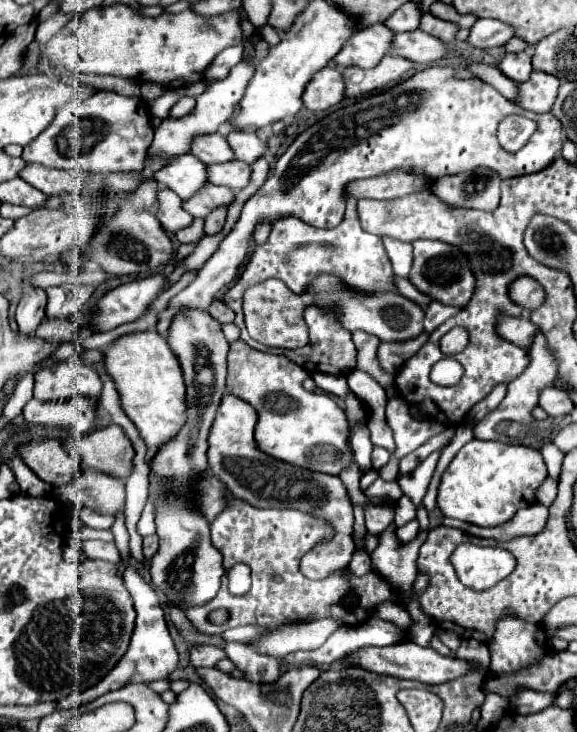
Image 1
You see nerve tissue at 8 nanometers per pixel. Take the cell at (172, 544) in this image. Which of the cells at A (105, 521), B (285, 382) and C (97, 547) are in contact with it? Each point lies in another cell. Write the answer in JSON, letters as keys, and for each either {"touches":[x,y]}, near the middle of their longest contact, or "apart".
{"A":"apart","B":{"touches":[226,367]},"C":"apart"}

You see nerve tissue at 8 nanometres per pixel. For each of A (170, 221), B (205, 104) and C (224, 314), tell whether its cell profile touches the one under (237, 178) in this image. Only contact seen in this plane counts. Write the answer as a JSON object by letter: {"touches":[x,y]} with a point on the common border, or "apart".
{"A":"apart","B":"apart","C":"apart"}

